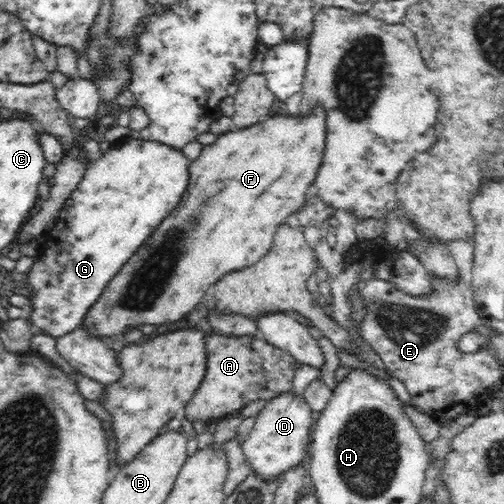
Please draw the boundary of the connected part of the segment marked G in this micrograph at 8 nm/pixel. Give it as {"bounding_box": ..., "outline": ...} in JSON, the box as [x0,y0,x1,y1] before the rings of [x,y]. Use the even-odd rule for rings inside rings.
{"bounding_box":[28,138,191,339],"outline":[[[125,138],[123,142],[112,145],[103,154],[93,156],[87,163],[86,172],[71,192],[68,200],[57,216],[53,228],[48,231],[56,246],[46,248],[46,268],[42,268],[42,258],[35,260],[28,272],[28,288],[32,300],[30,322],[38,330],[50,334],[54,339],[67,335],[84,320],[88,309],[96,304],[112,278],[120,272],[128,258],[150,238],[154,228],[170,215],[178,206],[189,183],[189,164],[191,162],[182,152],[165,144],[151,140]]]}

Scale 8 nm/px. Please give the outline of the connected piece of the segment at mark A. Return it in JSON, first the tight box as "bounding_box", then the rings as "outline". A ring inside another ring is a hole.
{"bounding_box":[185,332,296,422],"outline":[[[214,332],[214,336],[206,340],[205,348],[208,355],[206,373],[185,407],[185,418],[191,422],[218,422],[232,412],[241,411],[252,400],[269,400],[292,388],[296,372],[293,357],[264,338],[258,340]]]}

